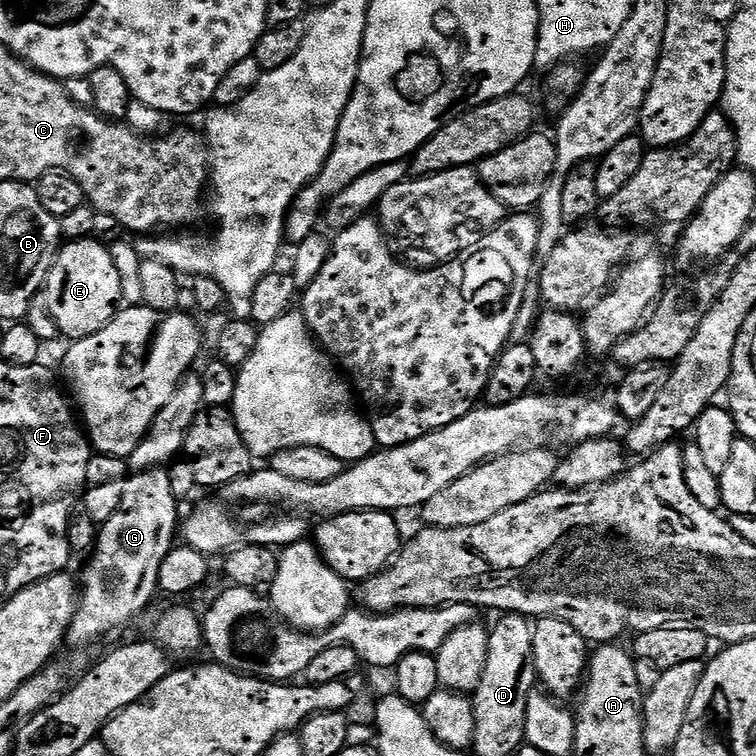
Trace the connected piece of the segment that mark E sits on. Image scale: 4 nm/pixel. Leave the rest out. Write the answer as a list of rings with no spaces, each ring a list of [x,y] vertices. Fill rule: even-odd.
[[[95,238],[86,240],[73,240],[65,243],[58,255],[54,266],[48,275],[46,285],[46,299],[50,302],[49,314],[54,318],[56,331],[61,337],[69,336],[69,341],[75,342],[86,338],[90,334],[98,334],[114,319],[121,307],[124,295],[122,294],[122,281],[118,278],[118,269],[114,267],[114,258],[107,243]]]

